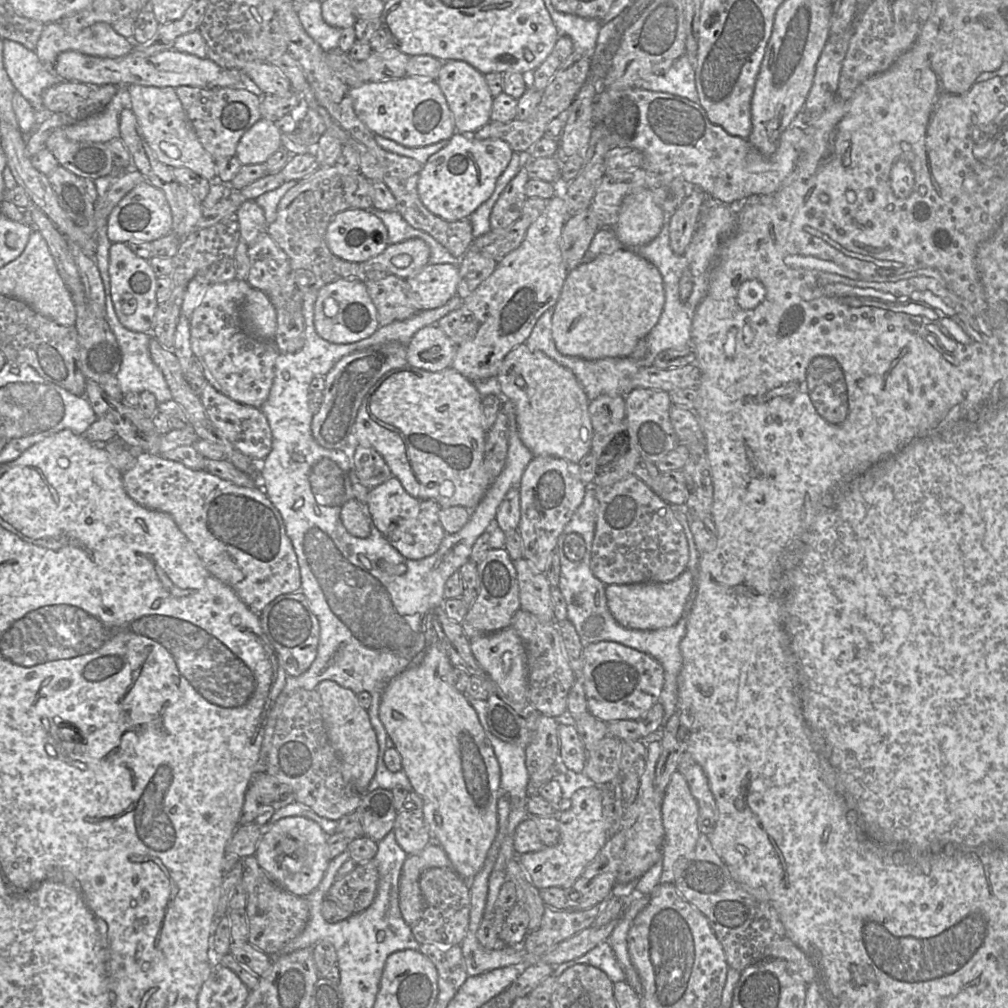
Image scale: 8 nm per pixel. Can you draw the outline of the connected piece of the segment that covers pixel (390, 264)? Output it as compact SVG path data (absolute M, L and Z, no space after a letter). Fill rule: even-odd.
M419 238L389 244L379 255L366 262L358 263L358 279L364 282L366 272L381 270L407 280L418 274L429 264L430 248Z

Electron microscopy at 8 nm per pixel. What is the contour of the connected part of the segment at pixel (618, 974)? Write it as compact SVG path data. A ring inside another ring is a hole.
M607 941L601 942L578 959L556 966L551 975L558 978L566 969L577 964L589 965L600 969L613 983L626 982L626 975Z

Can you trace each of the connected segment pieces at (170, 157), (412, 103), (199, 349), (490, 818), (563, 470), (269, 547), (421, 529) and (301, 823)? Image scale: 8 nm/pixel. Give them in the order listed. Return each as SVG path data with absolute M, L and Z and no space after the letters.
M135 84L127 85L125 88L129 94L129 106L136 116L145 140L158 160L173 168L188 168L214 183L217 180L215 159L199 141L175 88Z
M404 76L381 82L366 82L350 88L358 118L371 133L408 148L418 148L449 140L456 132L453 114L437 82Z
M237 278L210 284L190 320L190 342L208 383L232 400L260 408L267 400L280 354L275 342L248 333L241 321L241 308L251 286Z
M432 642L424 650L426 655L419 665L404 670L383 690L379 718L401 755L402 771L407 775L412 791L423 799L424 820L430 829L431 843L441 846L449 857L453 870L466 881L470 881L482 870L488 851L497 836L497 800L501 770L475 709L464 693L448 683L448 675L455 667L441 642Z
M534 456L519 483L521 517L518 530L523 543L523 558L544 573L551 553L565 525L582 503L587 485L579 475L579 465L552 456Z
M147 452L136 454L135 465L122 473L122 482L135 503L171 515L210 574L230 587L254 613L261 613L278 596L300 590L301 576L295 550L281 514L260 485L253 488L238 486L206 471L193 470Z
M395 477L369 489L367 505L373 525L392 547L409 560L419 560L434 554L445 537L446 533L439 520L441 508L438 504L411 496Z
M288 816L268 823L258 842L256 857L260 867L288 892L306 897L320 884L329 864L327 837L313 820L301 816Z

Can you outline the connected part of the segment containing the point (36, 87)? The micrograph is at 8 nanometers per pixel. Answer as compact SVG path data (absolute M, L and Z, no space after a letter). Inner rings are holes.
M2 39L4 68L17 93L31 104L36 124L42 124L52 114L42 102L43 92L62 81L52 69L41 63L35 51L19 42Z

